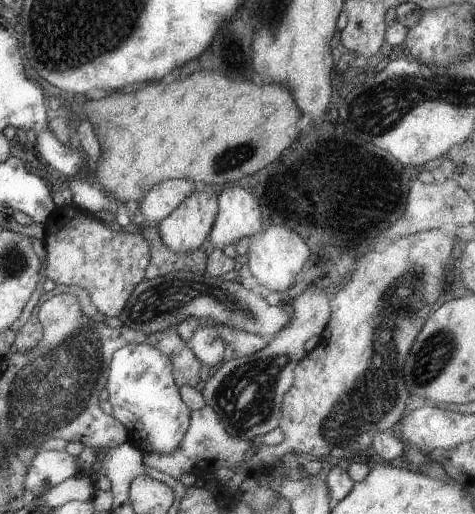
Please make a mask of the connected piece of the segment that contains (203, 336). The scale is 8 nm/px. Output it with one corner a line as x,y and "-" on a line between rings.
210,324
199,325
186,344
189,351
195,355
195,359
198,359
202,365
213,367
223,362
225,344

